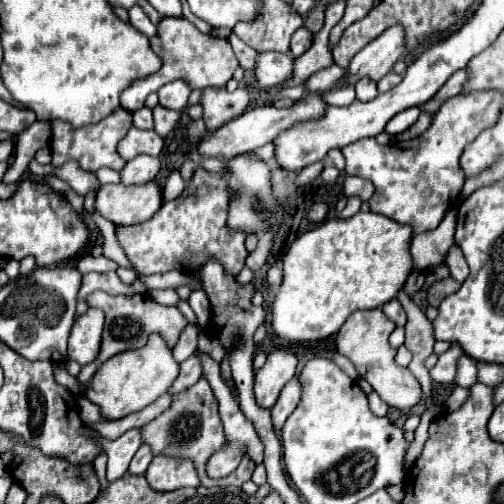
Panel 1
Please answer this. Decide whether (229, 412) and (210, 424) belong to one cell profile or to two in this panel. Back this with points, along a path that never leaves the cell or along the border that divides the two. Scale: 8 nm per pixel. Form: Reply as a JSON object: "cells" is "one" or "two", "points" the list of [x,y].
{"cells":"two","points":[[207,380],[214,391],[214,396],[218,399],[219,415],[225,432],[224,447],[214,452],[214,455],[210,456],[207,464]]}

